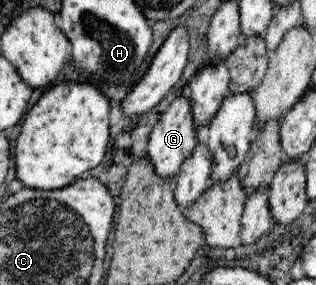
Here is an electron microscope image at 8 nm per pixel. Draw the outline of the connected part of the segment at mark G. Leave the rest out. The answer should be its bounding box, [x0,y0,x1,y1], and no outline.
[147,94,198,178]

